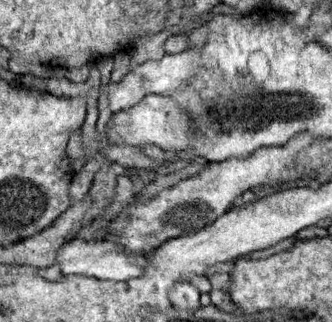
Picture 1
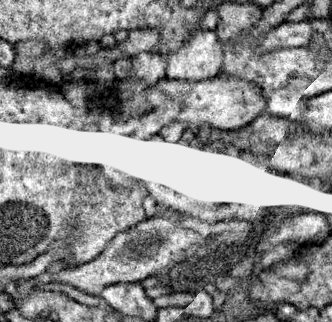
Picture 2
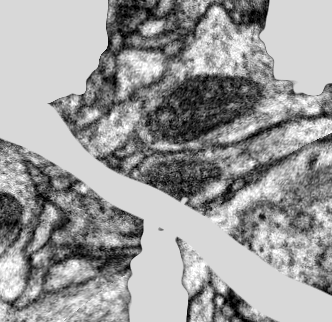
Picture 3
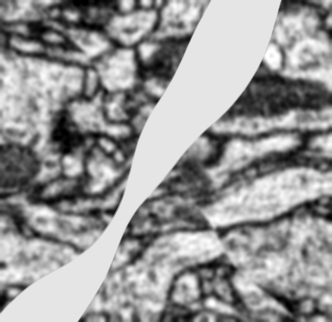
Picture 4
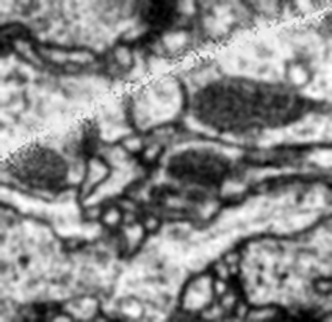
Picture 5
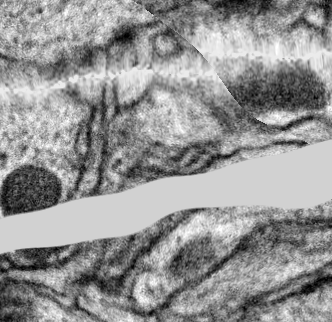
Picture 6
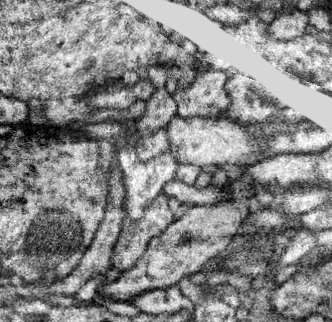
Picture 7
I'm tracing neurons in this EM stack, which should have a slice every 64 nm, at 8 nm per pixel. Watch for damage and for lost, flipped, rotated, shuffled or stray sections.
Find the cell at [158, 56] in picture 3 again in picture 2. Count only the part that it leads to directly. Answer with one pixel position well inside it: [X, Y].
[202, 56]

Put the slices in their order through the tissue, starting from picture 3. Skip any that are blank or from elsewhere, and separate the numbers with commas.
3, 5, 4, 1, 6, 7, 2

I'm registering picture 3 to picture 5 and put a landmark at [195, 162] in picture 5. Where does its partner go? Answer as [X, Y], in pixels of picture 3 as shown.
[171, 174]

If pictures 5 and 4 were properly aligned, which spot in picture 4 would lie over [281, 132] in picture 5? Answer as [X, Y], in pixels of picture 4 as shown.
[265, 122]

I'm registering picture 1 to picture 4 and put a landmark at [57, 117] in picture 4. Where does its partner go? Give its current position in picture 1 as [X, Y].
[59, 147]

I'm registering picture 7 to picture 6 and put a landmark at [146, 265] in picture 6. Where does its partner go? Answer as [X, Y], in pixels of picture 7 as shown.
[159, 246]

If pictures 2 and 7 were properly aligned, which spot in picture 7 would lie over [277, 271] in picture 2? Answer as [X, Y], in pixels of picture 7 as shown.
[302, 281]

